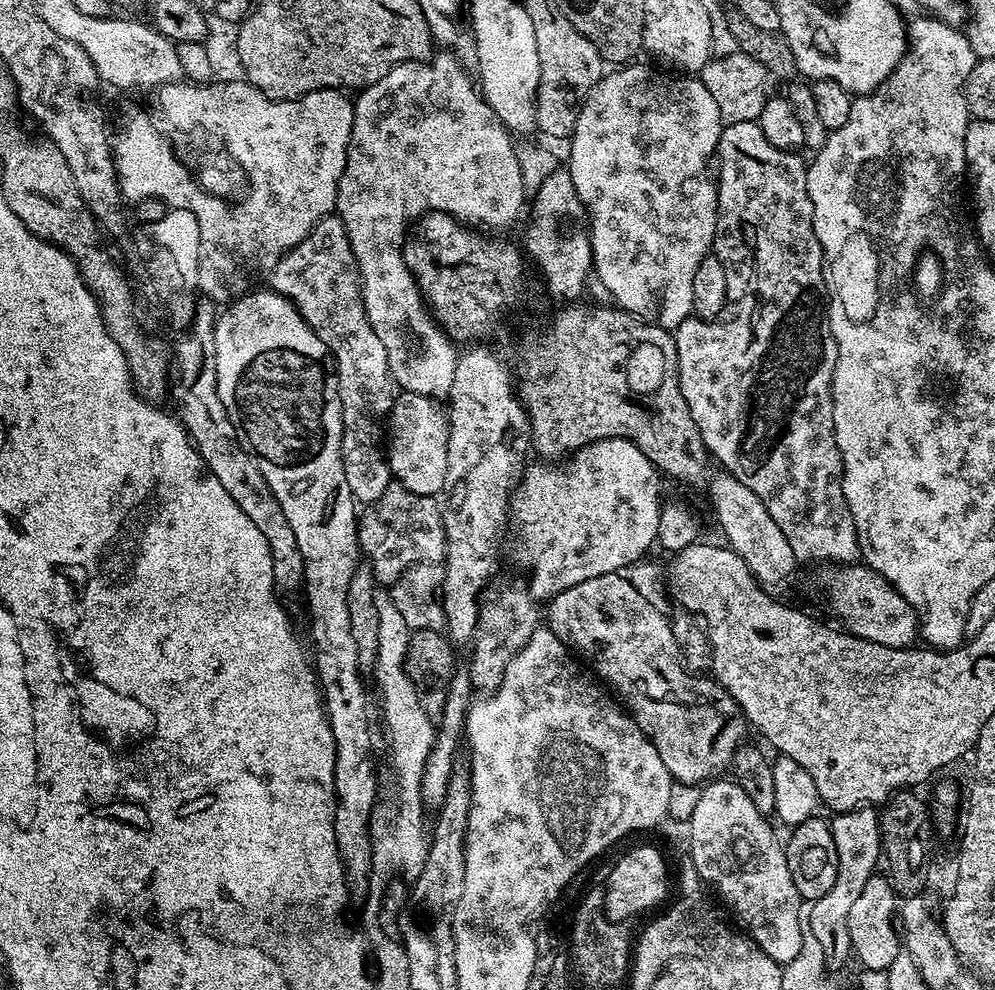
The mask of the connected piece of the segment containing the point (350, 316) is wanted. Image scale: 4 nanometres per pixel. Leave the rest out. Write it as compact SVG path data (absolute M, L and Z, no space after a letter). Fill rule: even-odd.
M333 214L317 222L312 233L289 250L278 266L274 266L270 288L298 309L314 334L318 334L332 351L336 376L340 379L344 427L340 443L342 466L346 470L350 494L361 505L367 506L382 498L382 490L393 483L382 443L382 429L392 411L394 381L386 350L364 313L359 278L346 226L342 226L340 217Z

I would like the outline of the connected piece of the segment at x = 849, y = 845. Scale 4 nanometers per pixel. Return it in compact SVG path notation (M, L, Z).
M872 806L853 808L850 812L833 815L830 820L834 850L838 854L838 874L834 878L834 886L822 894L822 898L811 901L806 918L810 922L810 930L814 930L814 938L822 946L822 954L830 966L844 964L853 955L852 923L850 922L850 906L858 899L858 894L866 890L866 882L874 879L872 872L876 868L876 859L882 856L880 846L880 817Z

